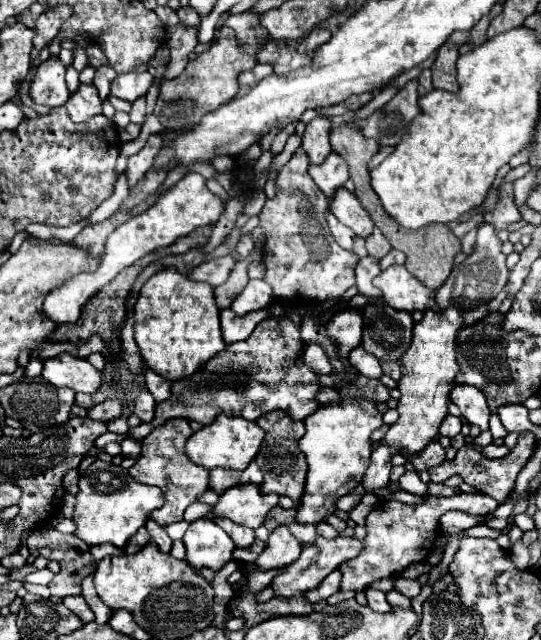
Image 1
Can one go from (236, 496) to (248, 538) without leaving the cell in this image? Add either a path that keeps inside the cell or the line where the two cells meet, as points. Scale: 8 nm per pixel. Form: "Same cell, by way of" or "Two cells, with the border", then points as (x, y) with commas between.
Two cells, with the border (213, 517), (230, 519), (231, 521), (233, 521), (233, 523), (237, 523), (237, 525), (242, 525), (255, 530)

